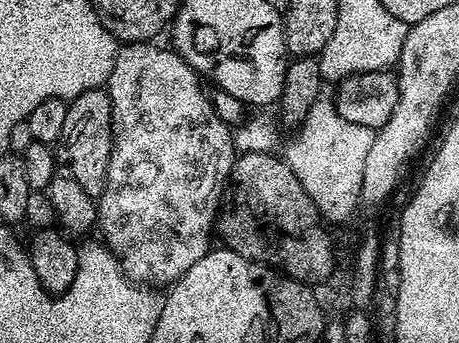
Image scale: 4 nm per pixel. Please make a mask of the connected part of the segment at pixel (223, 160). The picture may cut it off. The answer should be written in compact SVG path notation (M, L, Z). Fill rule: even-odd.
M152 41L126 43L117 50L114 69L106 84L110 105L112 106L112 152L108 162L104 192L98 197L96 209L98 232L100 231L101 235L99 235L99 238L104 246L112 252L112 255L118 261L118 265L124 271L124 275L133 283L141 285L160 285L156 283L171 285L186 273L186 269L190 269L190 265L195 265L197 261L202 261L202 257L208 255L213 246L214 228L220 214L220 204L228 185L228 174L231 173L232 164L238 158L233 128L224 123L222 117L218 117L218 113L212 107L209 92L207 90L204 92L205 84L202 82L201 76L197 75L190 64L181 55L177 55L175 50L169 49L167 46L165 46L166 48L155 47L156 45Z

